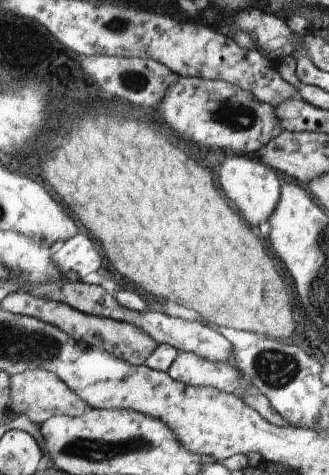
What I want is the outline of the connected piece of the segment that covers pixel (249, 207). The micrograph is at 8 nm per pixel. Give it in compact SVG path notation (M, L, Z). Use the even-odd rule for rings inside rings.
M226 154L225 162L221 164L220 182L226 190L226 196L238 206L242 216L254 226L269 220L278 202L283 177L273 168L262 162L255 162L244 156Z

